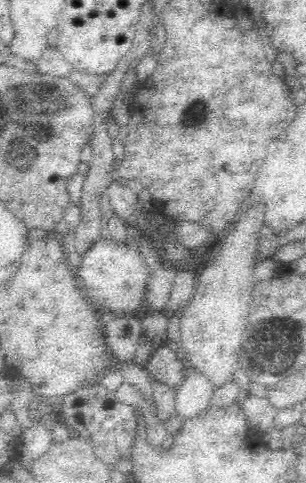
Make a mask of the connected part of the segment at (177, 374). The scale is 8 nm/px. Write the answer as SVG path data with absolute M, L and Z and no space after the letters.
M166 345L157 349L148 359L149 363L145 367L151 376L163 379L169 385L177 385L183 379L183 369L190 371L187 365L183 365L175 356L173 350L169 350Z

